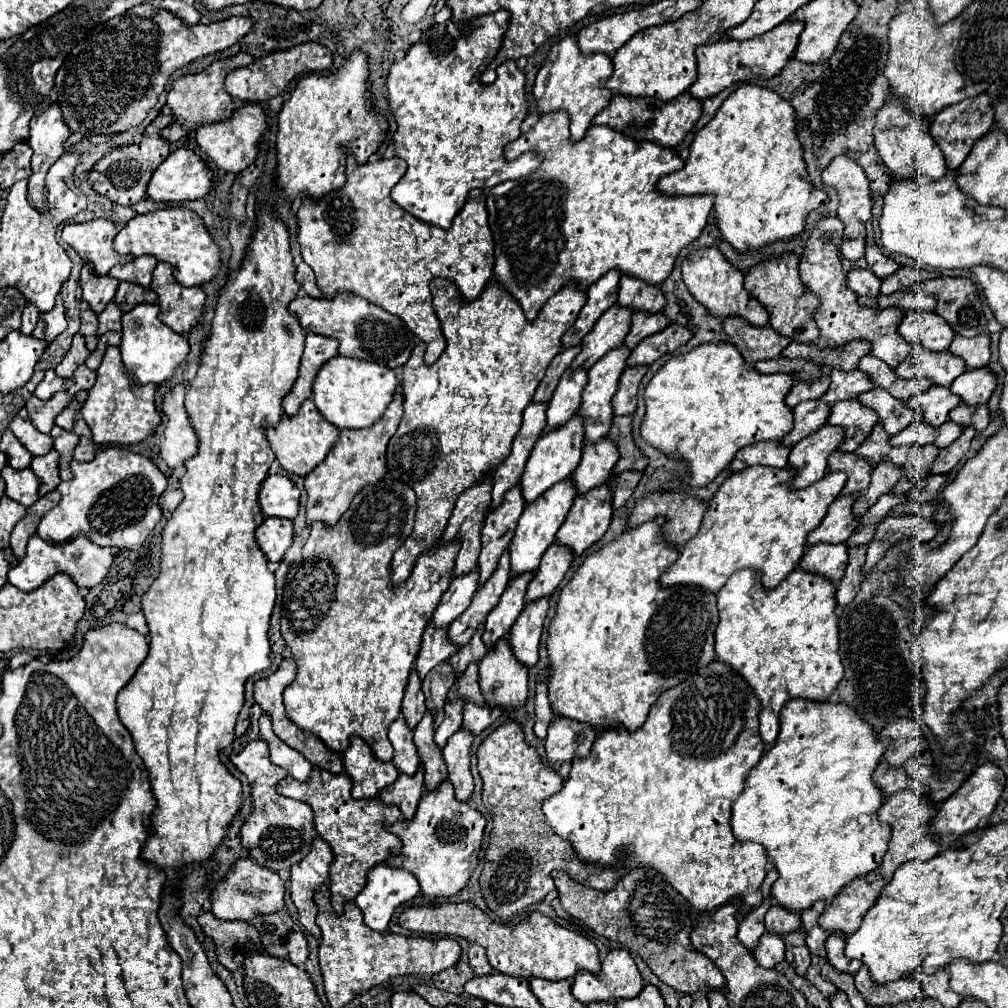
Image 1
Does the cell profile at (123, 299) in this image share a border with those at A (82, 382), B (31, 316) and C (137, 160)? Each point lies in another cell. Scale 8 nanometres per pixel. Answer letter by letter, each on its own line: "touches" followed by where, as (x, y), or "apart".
A: apart
B: apart
C: apart

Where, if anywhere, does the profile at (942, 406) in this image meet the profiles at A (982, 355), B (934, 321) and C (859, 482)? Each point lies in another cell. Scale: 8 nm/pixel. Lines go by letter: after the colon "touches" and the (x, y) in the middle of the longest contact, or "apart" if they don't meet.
A: apart
B: apart
C: apart

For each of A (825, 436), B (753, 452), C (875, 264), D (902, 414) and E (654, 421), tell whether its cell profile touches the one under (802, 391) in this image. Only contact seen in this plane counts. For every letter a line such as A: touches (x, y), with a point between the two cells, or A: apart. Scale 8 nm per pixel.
A: apart
B: apart
C: apart
D: apart
E: touches (786, 396)

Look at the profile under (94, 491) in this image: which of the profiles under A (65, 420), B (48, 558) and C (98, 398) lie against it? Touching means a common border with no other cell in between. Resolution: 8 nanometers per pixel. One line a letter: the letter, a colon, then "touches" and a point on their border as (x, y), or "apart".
A: apart
B: touches (72, 538)
C: touches (113, 444)

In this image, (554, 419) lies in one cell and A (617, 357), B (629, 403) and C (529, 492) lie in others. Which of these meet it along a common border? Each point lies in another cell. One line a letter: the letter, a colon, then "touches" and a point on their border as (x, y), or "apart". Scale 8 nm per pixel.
A: touches (581, 393)
B: apart
C: touches (558, 427)

